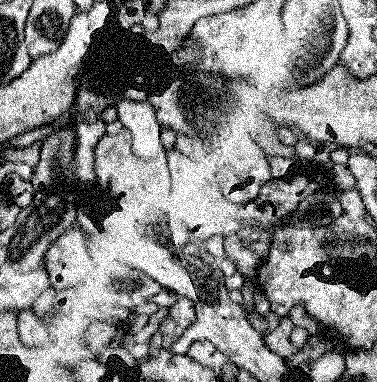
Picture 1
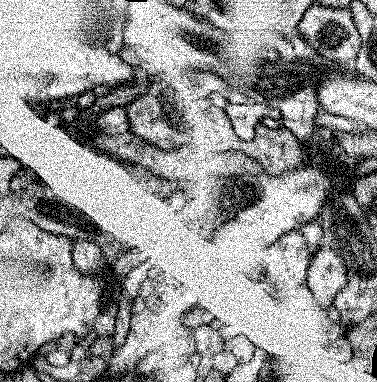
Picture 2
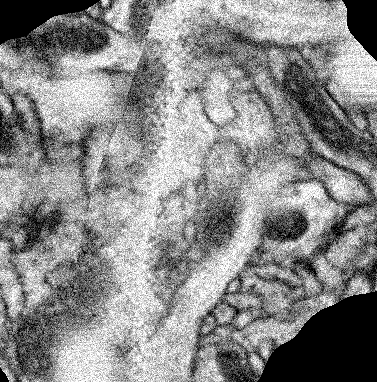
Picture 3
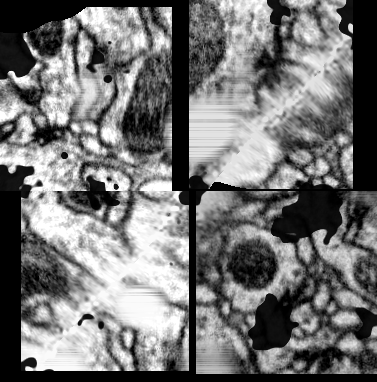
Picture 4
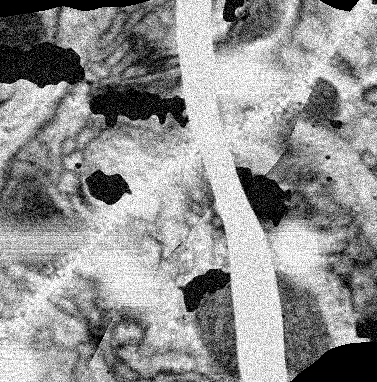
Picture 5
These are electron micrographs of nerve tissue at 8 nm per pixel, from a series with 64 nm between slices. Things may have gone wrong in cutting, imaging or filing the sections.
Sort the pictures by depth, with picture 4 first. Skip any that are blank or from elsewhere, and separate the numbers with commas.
4, 5, 3, 1, 2

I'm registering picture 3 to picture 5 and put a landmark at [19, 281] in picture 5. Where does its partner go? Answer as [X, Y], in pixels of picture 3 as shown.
[87, 125]

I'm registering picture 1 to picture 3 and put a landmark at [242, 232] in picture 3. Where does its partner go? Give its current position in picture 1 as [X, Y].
[173, 265]

